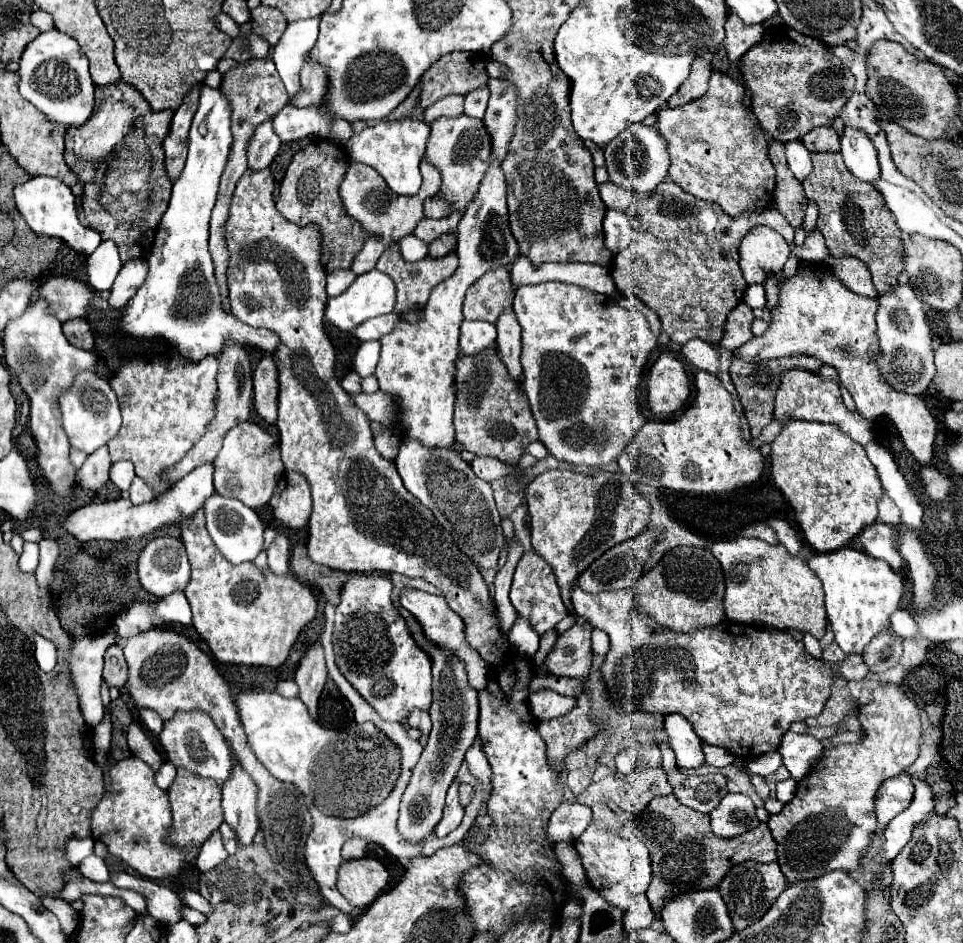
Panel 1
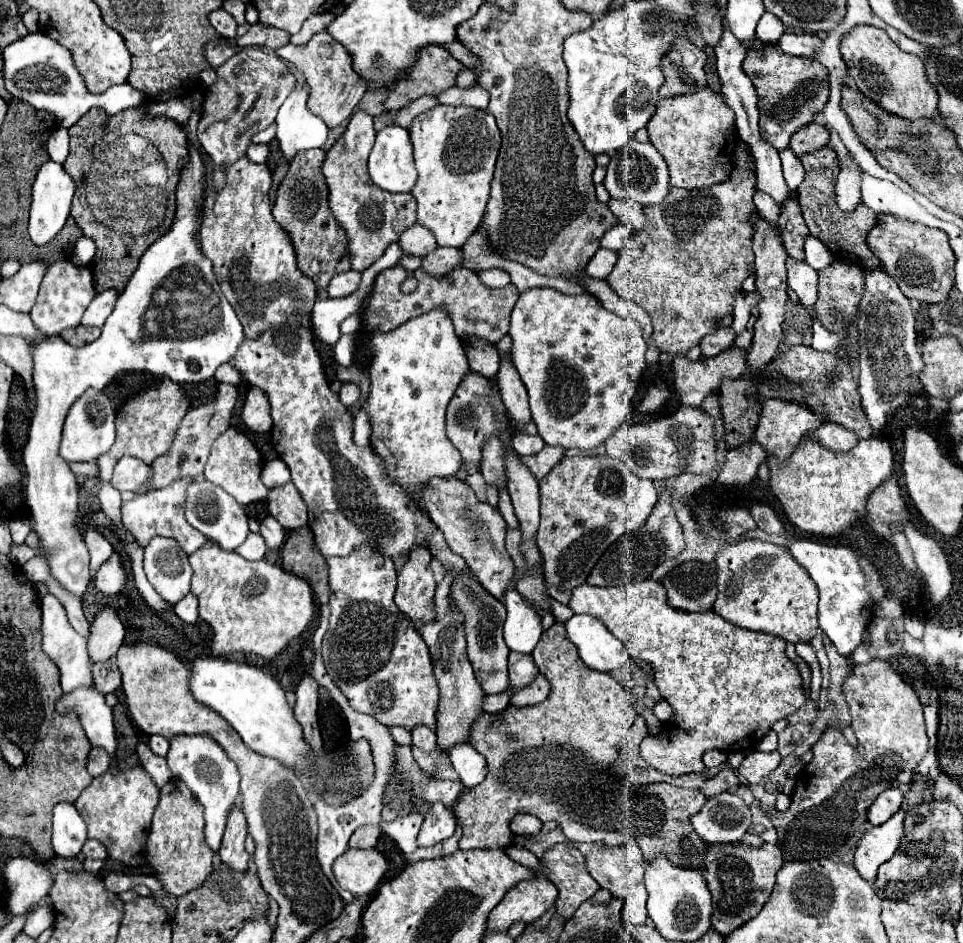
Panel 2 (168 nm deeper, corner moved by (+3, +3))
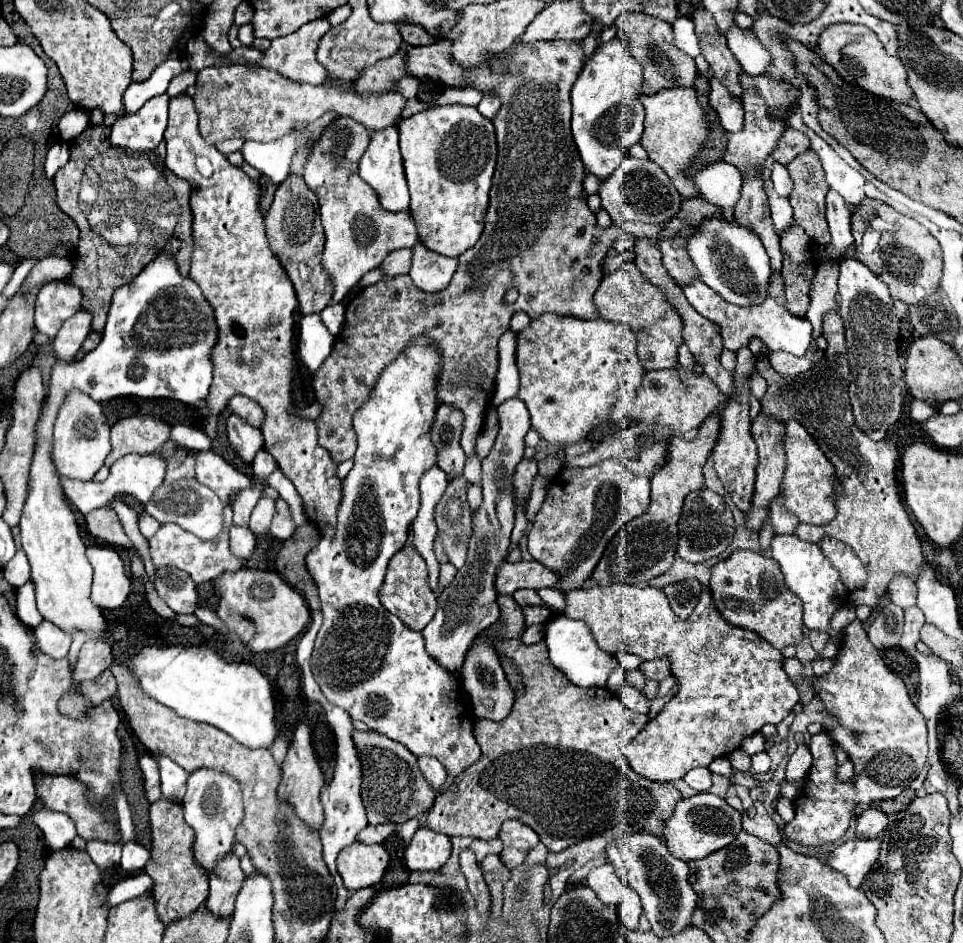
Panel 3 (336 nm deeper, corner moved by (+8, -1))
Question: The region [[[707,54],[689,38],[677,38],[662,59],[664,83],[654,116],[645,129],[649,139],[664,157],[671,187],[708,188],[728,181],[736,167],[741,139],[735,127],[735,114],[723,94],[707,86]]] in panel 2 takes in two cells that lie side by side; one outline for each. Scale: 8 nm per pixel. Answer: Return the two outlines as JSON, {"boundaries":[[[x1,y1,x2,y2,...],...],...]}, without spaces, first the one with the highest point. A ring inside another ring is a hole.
{"boundaries":[[[677,38,662,59,664,83,659,98,673,99,701,91,707,86,705,66,707,54,696,47,689,38]],[[706,86,689,95,659,98,656,112,645,129,648,130,649,142,664,157,671,187,708,188,728,181,733,174,741,139,737,135,734,111,720,91]]]}

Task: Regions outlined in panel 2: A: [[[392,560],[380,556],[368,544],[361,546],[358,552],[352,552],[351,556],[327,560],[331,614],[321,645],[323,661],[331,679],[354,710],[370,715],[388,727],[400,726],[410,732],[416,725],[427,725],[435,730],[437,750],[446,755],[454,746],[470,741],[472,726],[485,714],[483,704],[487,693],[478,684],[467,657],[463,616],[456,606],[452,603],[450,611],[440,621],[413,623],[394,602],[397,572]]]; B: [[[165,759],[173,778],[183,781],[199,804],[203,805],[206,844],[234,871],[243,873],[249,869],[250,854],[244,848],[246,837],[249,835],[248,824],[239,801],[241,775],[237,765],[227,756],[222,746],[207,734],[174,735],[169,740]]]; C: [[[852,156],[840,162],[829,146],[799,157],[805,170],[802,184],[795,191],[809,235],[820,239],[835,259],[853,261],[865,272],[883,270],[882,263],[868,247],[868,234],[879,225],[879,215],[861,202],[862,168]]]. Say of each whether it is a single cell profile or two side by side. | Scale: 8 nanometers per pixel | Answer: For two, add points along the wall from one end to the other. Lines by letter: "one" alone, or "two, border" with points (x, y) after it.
A: two, border (414, 623), (429, 651), (432, 674), (438, 692), (434, 713), (435, 729)
B: two, border (238, 801), (226, 813), (221, 843), (216, 852)
C: two, border (841, 162), (834, 187), (835, 201), (845, 212), (850, 212), (860, 201)

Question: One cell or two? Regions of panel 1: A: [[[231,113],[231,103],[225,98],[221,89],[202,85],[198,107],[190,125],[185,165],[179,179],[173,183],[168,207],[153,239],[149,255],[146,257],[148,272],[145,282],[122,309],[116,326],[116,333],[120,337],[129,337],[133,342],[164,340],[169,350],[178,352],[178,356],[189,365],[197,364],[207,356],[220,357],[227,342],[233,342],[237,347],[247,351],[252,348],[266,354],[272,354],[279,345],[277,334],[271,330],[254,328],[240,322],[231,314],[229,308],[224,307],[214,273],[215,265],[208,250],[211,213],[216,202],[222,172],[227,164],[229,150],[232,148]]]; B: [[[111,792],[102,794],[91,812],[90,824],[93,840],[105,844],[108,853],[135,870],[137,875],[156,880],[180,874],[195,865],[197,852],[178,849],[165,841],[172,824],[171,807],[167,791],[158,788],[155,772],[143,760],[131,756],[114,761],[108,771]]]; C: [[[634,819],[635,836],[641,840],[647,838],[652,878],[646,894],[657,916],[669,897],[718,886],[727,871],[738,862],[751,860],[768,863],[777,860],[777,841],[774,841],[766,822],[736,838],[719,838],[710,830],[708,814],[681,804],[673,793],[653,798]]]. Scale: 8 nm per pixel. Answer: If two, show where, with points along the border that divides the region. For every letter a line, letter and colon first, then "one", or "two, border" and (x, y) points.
A: one
B: one
C: one

